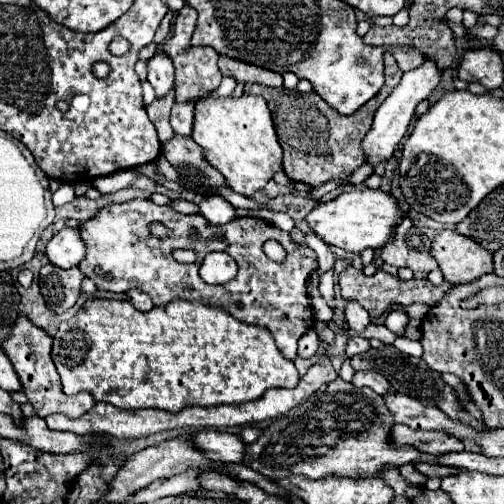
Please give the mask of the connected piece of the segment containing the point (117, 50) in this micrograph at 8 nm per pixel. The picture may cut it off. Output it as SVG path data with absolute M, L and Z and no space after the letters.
M120 36L115 37L109 45L110 52L115 56L121 56L125 54L128 52L129 48L130 43Z

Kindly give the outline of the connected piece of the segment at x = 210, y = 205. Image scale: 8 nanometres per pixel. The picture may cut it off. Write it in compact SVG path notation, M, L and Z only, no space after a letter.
M218 195L202 197L198 207L200 207L200 213L204 217L208 217L210 223L216 223L216 225L224 225L224 223L228 223L228 221L232 221L236 217L234 207L228 201L224 201L222 197L218 197Z

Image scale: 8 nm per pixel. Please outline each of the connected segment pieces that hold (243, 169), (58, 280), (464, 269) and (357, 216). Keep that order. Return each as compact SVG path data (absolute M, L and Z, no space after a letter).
M244 95L240 99L220 97L198 101L191 138L202 147L206 161L224 175L226 185L240 195L253 196L264 189L274 173L282 171L282 147L262 97Z
M52 263L44 265L40 271L40 291L46 299L48 309L52 309L54 313L68 311L80 295L82 279L84 275L78 271L78 267L60 269Z
M444 229L436 233L430 253L438 261L444 279L454 285L492 273L492 253L458 231Z
M380 189L344 191L328 203L318 203L306 215L306 223L324 243L350 253L362 253L364 249L378 249L390 243L392 231L400 219L404 219L404 213L400 211L396 199Z

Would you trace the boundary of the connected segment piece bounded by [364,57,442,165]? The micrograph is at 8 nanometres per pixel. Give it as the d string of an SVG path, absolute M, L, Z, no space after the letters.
M426 57L426 61L418 67L418 69L412 69L408 73L404 73L404 77L400 79L400 83L396 85L396 89L392 91L392 95L380 105L380 109L376 111L376 117L374 117L374 123L372 123L372 129L368 131L368 135L364 137L364 153L366 153L366 161L376 165L380 163L382 159L390 159L398 147L398 143L402 141L406 129L408 129L408 123L414 115L414 109L420 101L428 99L428 95L432 93L432 89L440 83L440 77L442 77L442 71L436 67L436 63L432 59Z

